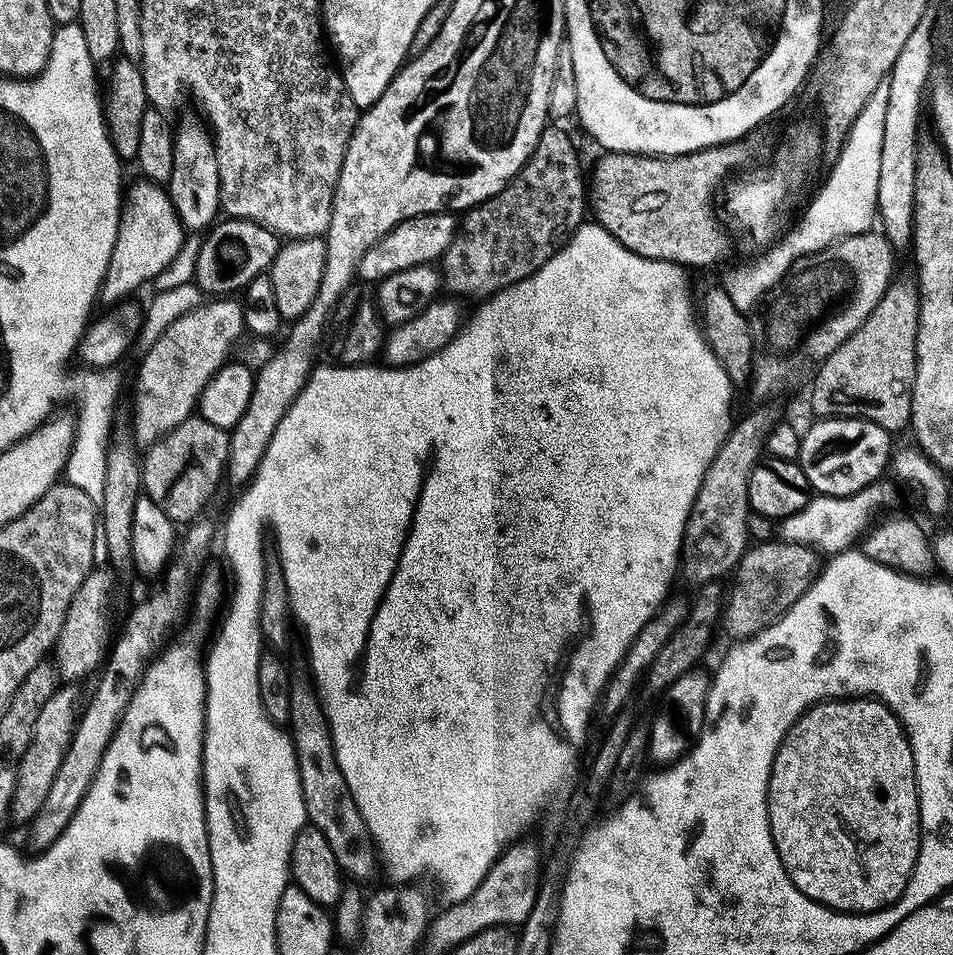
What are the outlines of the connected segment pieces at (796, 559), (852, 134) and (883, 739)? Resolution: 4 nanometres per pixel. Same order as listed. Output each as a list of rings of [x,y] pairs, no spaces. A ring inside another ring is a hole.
[[[781,540],[766,542],[763,545],[755,546],[754,544],[745,549],[744,556],[740,559],[732,576],[734,584],[732,588],[729,587],[725,597],[720,623],[721,633],[724,632],[726,637],[732,639],[732,642],[739,642],[751,639],[764,628],[768,628],[774,621],[779,620],[816,579],[820,570],[818,559],[820,558],[815,549],[808,548],[804,544]]]
[[[884,79],[870,96],[853,122],[846,139],[833,161],[833,168],[819,188],[802,217],[790,232],[785,231],[758,258],[761,264],[776,264],[783,277],[790,266],[804,256],[816,253],[834,241],[869,231],[877,219],[877,192],[884,137],[884,121],[890,93],[890,82]],[[784,256],[784,260],[780,260]]]
[[[875,698],[826,700],[822,704],[815,704],[813,708],[807,708],[784,735],[784,741],[780,743],[772,763],[768,779],[768,821],[772,841],[778,850],[778,858],[786,874],[790,874],[794,886],[798,886],[798,890],[811,900],[816,900],[827,908],[834,909],[835,912],[849,914],[878,912],[893,904],[906,890],[920,853],[920,799],[916,789],[916,767],[912,747],[908,735],[904,733],[904,728],[900,724],[900,719],[886,704]]]

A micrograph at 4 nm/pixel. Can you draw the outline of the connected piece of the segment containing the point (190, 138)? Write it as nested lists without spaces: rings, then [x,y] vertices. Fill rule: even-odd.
[[[199,119],[197,120],[184,120],[181,124],[175,125],[176,153],[171,166],[172,177],[168,179],[166,191],[168,197],[172,199],[181,229],[188,231],[189,228],[192,232],[203,233],[212,227],[221,211],[220,179],[213,137],[209,129]]]

